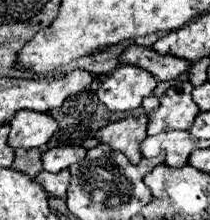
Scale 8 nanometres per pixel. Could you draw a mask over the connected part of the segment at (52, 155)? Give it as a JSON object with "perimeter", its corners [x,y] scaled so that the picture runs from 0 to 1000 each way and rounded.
{"perimeter":[[[281,659],[281,668],[243,668],[243,677],[214,677],[195,695],[195,750],[214,777],[243,777],[243,786],[271,786],[271,777],[300,777],[319,759],[338,759],[348,741],[386,732],[405,714],[405,677],[357,659],[357,668],[319,668],[319,659]]]}

